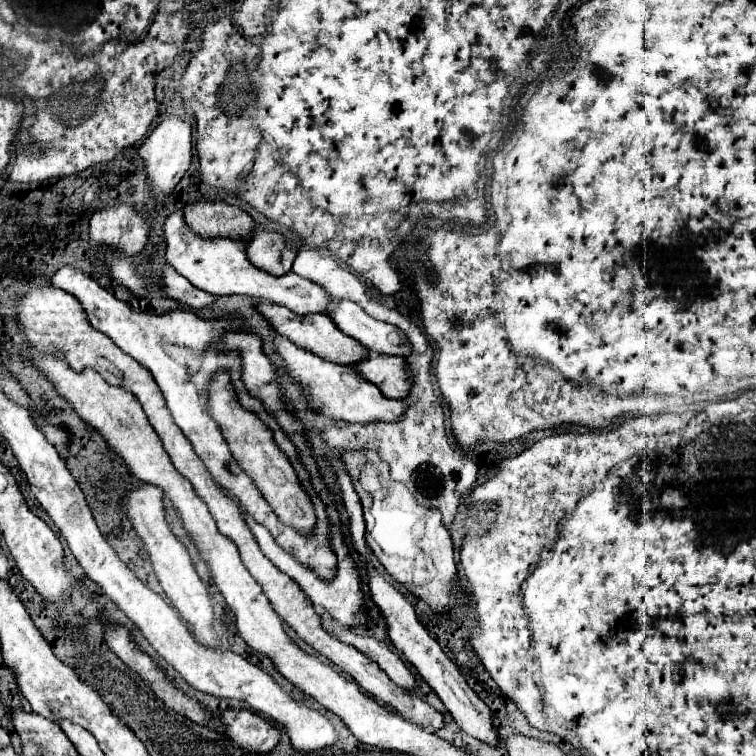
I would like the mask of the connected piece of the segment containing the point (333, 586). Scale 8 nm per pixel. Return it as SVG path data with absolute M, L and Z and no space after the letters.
M326 501L326 515L328 515L328 521L330 521L330 549L332 549L332 551L336 553L336 557L338 557L336 575L334 575L332 579L320 579L310 567L302 565L298 559L294 559L290 553L286 553L286 551L274 541L274 537L270 535L270 531L268 531L264 525L256 523L256 521L252 519L252 515L248 515L246 511L242 511L242 515L244 515L244 521L246 521L246 525L250 527L252 535L256 537L262 553L264 553L280 571L284 571L288 577L292 577L316 607L322 607L322 609L330 611L330 615L334 615L334 619L338 619L340 623L352 625L352 627L362 625L362 623L368 621L366 611L364 611L364 603L362 603L362 591L360 591L360 587L358 587L358 585L360 585L360 579L358 579L358 573L356 573L356 569L354 569L354 561L352 561L352 557L348 555L348 549L346 549L346 545L344 545L344 539L342 539L342 533L340 533L340 519L338 519L338 513L336 513L334 507L332 507L332 501Z

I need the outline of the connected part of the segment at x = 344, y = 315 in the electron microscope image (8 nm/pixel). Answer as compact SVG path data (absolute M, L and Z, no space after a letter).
M332 297L326 315L336 323L342 333L360 341L372 353L388 353L402 357L410 353L410 343L406 343L406 337L398 327L370 317L354 301Z

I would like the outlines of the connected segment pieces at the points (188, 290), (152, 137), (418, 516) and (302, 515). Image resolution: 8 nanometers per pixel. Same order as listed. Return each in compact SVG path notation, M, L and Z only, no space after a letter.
M164 263L160 267L160 281L164 283L164 297L166 299L188 305L192 309L204 309L204 307L214 305L218 301L216 295L210 295L210 293L200 291L198 287L194 287L170 263Z
M166 115L144 139L138 153L146 163L146 173L152 181L152 193L156 197L156 203L164 205L164 197L176 187L176 183L192 165L192 123L178 115Z
M344 451L346 465L354 489L362 501L366 521L366 543L394 581L404 583L410 593L424 599L434 613L446 613L460 607L464 595L456 589L452 539L436 509L420 505L408 487L390 477L388 465L376 451Z
M228 375L214 377L210 385L210 415L214 415L216 423L222 427L222 433L226 435L232 455L238 459L238 463L242 463L242 469L258 483L258 487L262 487L262 495L266 495L266 501L274 507L274 511L278 511L278 517L286 525L298 527L298 531L308 531L310 527L314 527L316 515L312 503L306 491L300 487L288 457L276 447L272 431L256 415L244 411L238 405Z

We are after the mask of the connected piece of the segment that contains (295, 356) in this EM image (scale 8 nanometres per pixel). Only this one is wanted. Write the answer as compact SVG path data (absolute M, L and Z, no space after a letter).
M274 335L274 349L284 359L288 375L306 393L308 405L326 417L332 417L336 421L346 421L346 423L370 423L370 421L378 421L378 419L396 421L402 415L402 411L406 411L406 403L384 397L378 387L374 387L372 383L362 379L350 365L338 365L332 361L326 361L302 347L294 345L290 339L286 339L282 335Z

